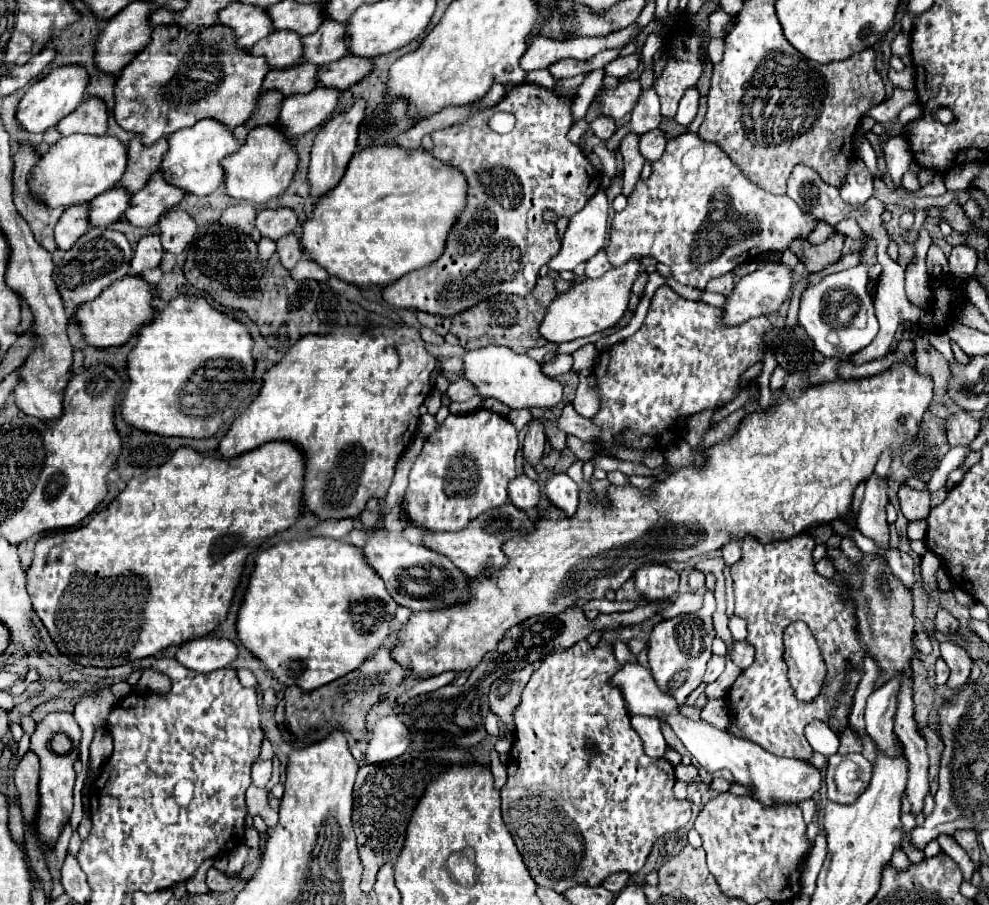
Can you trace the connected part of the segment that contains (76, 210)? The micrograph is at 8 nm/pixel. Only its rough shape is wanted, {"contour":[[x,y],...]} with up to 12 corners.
{"contour":[[89,204],[69,206],[55,228],[69,250],[89,228]]}

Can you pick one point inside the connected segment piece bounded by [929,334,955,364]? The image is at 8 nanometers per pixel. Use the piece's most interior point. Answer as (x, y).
(940, 341)

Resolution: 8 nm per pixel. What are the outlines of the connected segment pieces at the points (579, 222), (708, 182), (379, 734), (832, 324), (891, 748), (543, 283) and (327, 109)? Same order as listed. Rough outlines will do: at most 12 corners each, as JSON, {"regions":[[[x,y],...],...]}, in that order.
{"regions":[[[601,190],[571,218],[549,262],[573,272],[607,240],[609,200]],[[667,142],[611,220],[611,266],[705,288],[815,218],[719,144]],[[397,714],[385,716],[371,730],[363,762],[401,756],[413,732]],[[867,268],[825,276],[799,324],[825,356],[847,358],[879,332]],[[903,672],[877,688],[865,730],[885,754],[897,754],[893,716]],[[553,278],[537,280],[533,310],[497,294],[451,318],[467,350],[545,346],[539,324],[557,298]],[[341,92],[287,96],[279,128],[293,138],[325,124]]]}

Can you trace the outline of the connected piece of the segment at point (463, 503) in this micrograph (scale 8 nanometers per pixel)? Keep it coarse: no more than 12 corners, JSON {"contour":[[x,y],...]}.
{"contour":[[449,414],[415,460],[403,510],[459,532],[509,500],[517,430]]}

